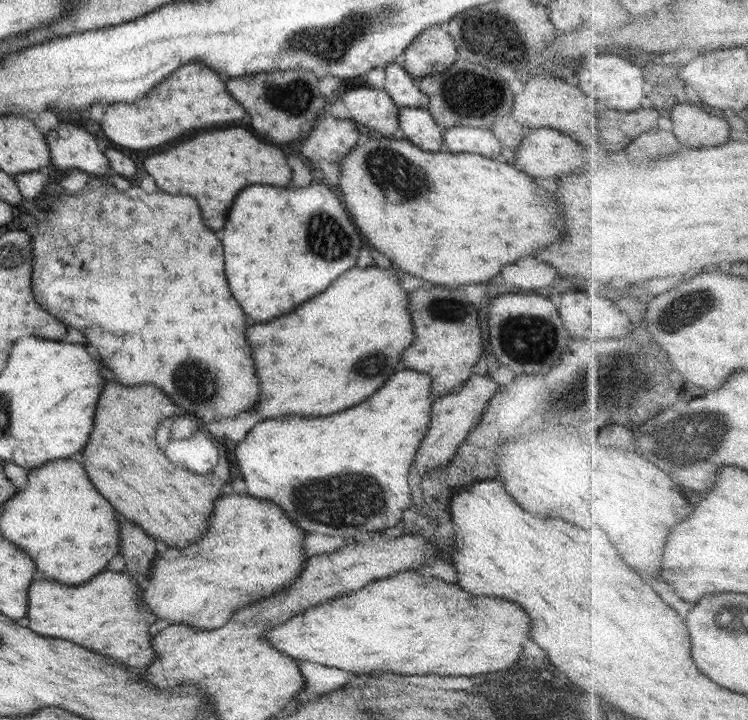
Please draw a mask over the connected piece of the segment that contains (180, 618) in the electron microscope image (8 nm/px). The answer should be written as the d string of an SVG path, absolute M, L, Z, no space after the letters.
M228 494L221 495L222 498L218 497L214 502L214 509L212 509L212 516L210 516L210 522L208 522L208 528L206 532L186 547L174 547L174 545L168 545L167 550L164 552L158 551L158 556L154 559L148 576L146 576L146 586L142 588L140 593L140 600L142 600L142 606L146 606L146 610L150 614L154 614L157 620L168 620L170 624L186 624L186 626L192 626L192 628L198 628L198 630L214 630L215 628L223 627L230 617L236 614L236 610L244 609L246 605L250 605L254 602L264 599L264 594L272 594L272 592L280 592L282 588L292 585L296 577L302 573L304 569L304 558L308 560L308 554L304 556L302 552L302 538L304 538L304 530L298 528L294 522L290 522L284 512L278 508L274 502L268 502L268 500L260 500L260 498L254 498L250 494Z

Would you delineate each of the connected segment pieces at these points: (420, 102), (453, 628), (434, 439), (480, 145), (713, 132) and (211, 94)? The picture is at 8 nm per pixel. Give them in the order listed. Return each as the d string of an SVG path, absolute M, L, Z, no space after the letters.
M388 63L384 74L386 81L383 89L399 107L428 108L428 97L416 86L415 78L402 65Z
M400 571L394 574L392 578L381 578L368 583L368 586L360 590L356 590L350 594L340 595L334 599L330 599L320 606L308 608L304 612L288 619L286 623L276 625L268 631L264 631L264 640L268 640L272 646L276 646L276 650L284 652L290 658L296 658L298 661L320 662L324 666L336 666L340 670L348 670L352 674L380 674L380 672L394 672L394 674L412 674L412 676L426 676L426 674L440 674L440 676L476 676L476 674L486 674L486 672L496 672L508 666L518 666L520 664L520 654L522 645L528 642L528 630L530 630L530 618L525 610L522 610L516 602L506 600L504 598L490 598L488 596L476 596L468 594L466 590L458 588L456 584L448 584L440 578L426 578L418 571Z
M472 374L459 391L454 394L445 394L435 398L430 411L430 425L424 435L422 444L418 445L412 474L424 476L430 470L446 466L452 460L460 443L468 436L468 433L479 422L490 399L496 394L499 385L492 377Z
M458 126L445 129L443 140L446 150L450 152L474 152L492 160L503 160L503 144L494 136L491 129Z
M678 103L672 111L676 136L690 149L708 148L732 140L732 126L724 117L716 116L708 108Z
M186 64L174 70L164 82L156 84L148 96L138 98L134 104L112 104L100 120L103 134L108 140L134 148L154 148L196 134L196 128L224 128L246 118L246 110L228 94L220 76L204 64Z

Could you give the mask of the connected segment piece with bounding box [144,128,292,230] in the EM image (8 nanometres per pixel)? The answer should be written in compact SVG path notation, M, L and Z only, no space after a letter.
M244 128L202 132L188 142L146 158L144 168L160 190L174 196L194 196L202 208L206 226L212 230L224 228L228 208L242 188L250 184L288 186L292 176L290 166L284 162L284 152L272 144L264 144Z

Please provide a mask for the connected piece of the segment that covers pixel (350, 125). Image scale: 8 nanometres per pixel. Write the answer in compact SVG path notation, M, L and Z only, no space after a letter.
M326 114L317 119L310 136L300 144L300 152L310 160L340 162L358 142L358 128L352 119L335 118Z

